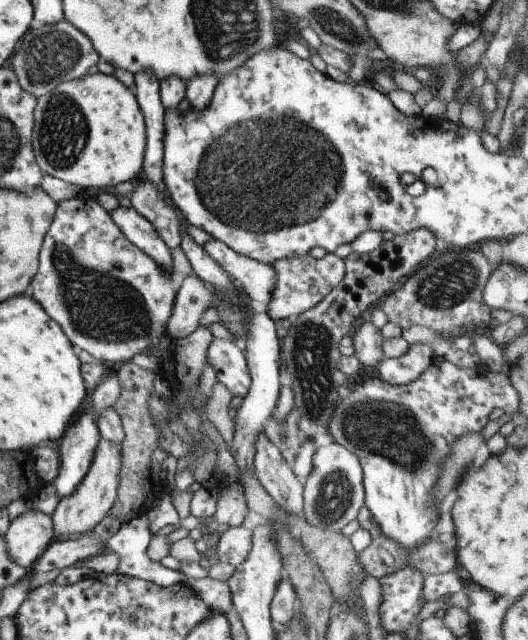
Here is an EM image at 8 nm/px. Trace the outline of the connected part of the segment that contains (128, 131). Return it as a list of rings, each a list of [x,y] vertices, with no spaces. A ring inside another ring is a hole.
[[[98,71],[63,81],[50,94],[36,99],[33,116],[30,144],[36,164],[43,174],[58,178],[83,192],[88,186],[106,188],[128,182],[142,170],[146,144],[144,118],[133,92],[113,75],[106,76]]]

